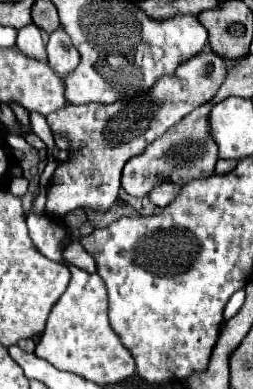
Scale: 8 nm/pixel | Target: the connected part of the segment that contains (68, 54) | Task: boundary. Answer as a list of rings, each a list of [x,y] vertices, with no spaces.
[[[61,28],[49,34],[47,56],[49,56],[49,66],[59,76],[65,76],[79,64],[79,52],[75,50],[75,46],[71,46],[67,32],[63,32]]]

